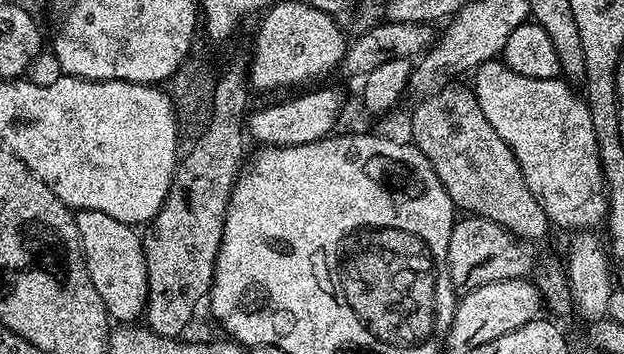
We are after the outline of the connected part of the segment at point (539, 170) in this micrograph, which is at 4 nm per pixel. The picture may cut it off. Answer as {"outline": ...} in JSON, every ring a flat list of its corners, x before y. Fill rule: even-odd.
{"outline":[[502,59,486,60,474,69,475,84,473,83,473,91,477,102,481,106,481,114,485,114,485,118,489,118,489,126,493,126,493,130,497,130,497,134,501,134,501,138,511,147,513,154,517,158,517,162,521,166,521,174,525,174,525,184,529,186,529,190,533,194,533,198,537,198,537,202,541,206,541,210,545,210,548,221,552,225,555,224,559,228,571,228,570,230,595,230,606,221,607,218,607,190,601,170,601,158,599,157,599,147,597,146,597,134,593,130,593,118,589,114,589,106,586,99,582,95,579,96,574,92,572,85,566,79,556,78,525,78,525,74,517,74,517,70,513,70,509,65,503,63]]}

